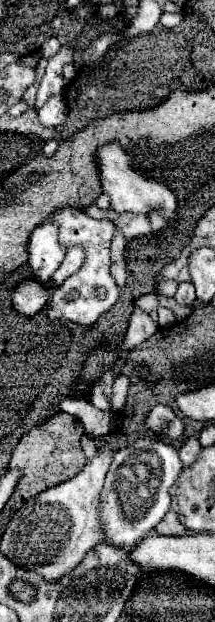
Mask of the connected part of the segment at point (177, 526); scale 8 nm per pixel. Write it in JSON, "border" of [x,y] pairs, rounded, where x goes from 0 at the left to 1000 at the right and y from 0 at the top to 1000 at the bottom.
{"border":[[[791,818],[791,822],[772,825],[772,831],[744,838],[744,844],[726,847],[726,854],[753,857],[753,860],[847,860],[847,857],[865,857],[865,850],[847,847],[819,822],[800,822],[800,818]]]}

